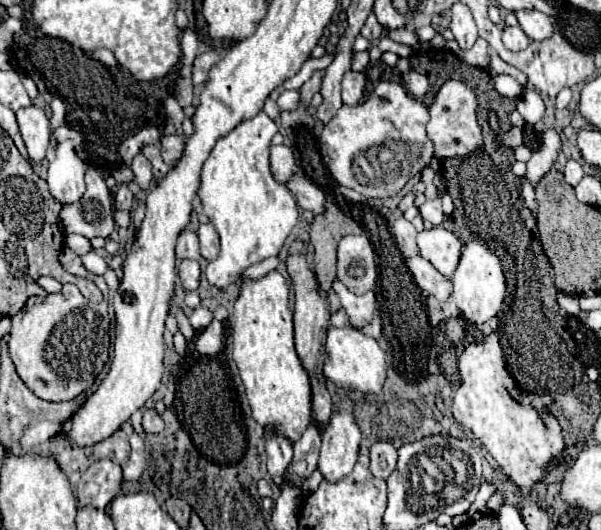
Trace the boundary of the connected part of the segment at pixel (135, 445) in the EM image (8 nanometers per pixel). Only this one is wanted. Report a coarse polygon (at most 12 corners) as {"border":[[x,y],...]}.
{"border":[[130,436],[130,460],[124,468],[126,482],[138,480],[144,470],[144,440]]}

